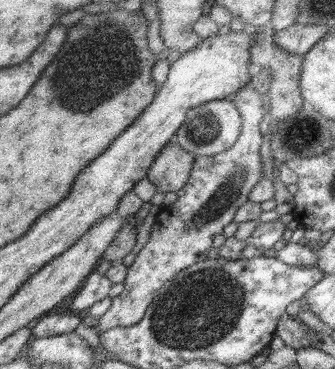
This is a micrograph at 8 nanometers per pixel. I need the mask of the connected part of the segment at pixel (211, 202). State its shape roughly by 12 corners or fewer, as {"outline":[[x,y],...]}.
{"outline":[[245,85],[237,140],[194,156],[156,214],[98,335],[139,322],[164,282],[207,258],[264,176],[266,109]]}

